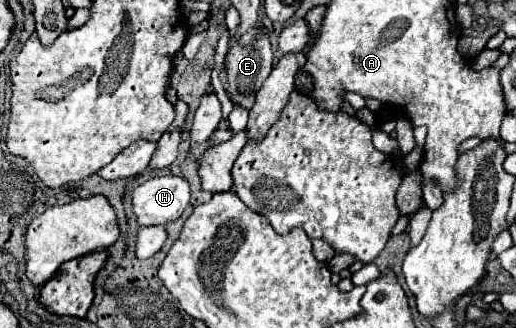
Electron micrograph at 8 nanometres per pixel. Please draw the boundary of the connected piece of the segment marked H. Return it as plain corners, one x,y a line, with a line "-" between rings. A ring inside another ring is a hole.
177,175
153,177
131,193
139,225
165,225
181,217
189,203
189,183

